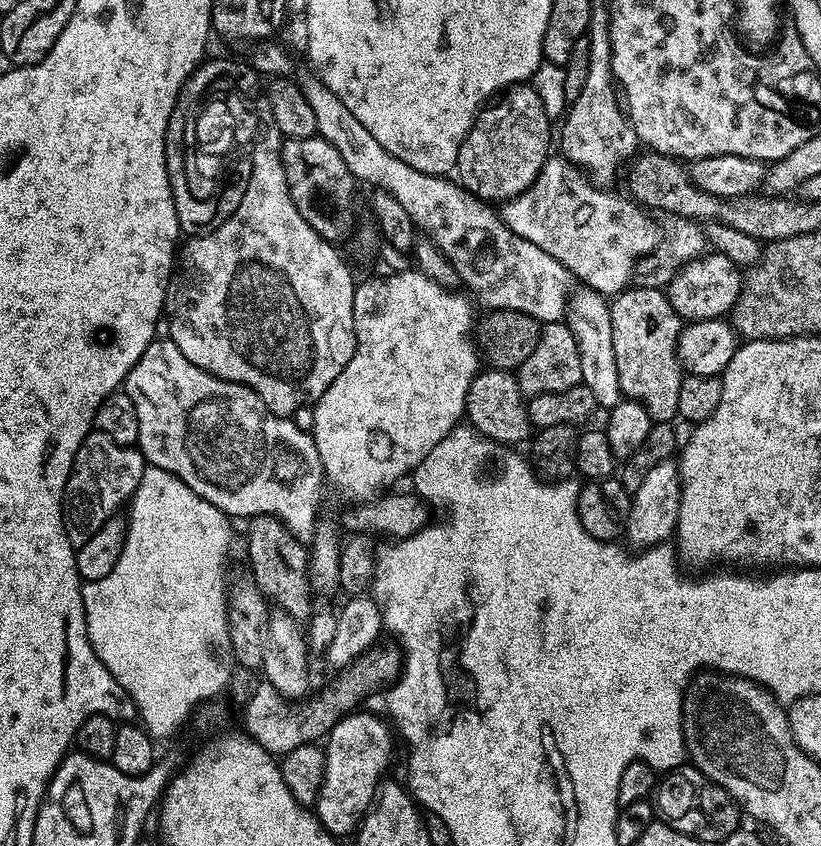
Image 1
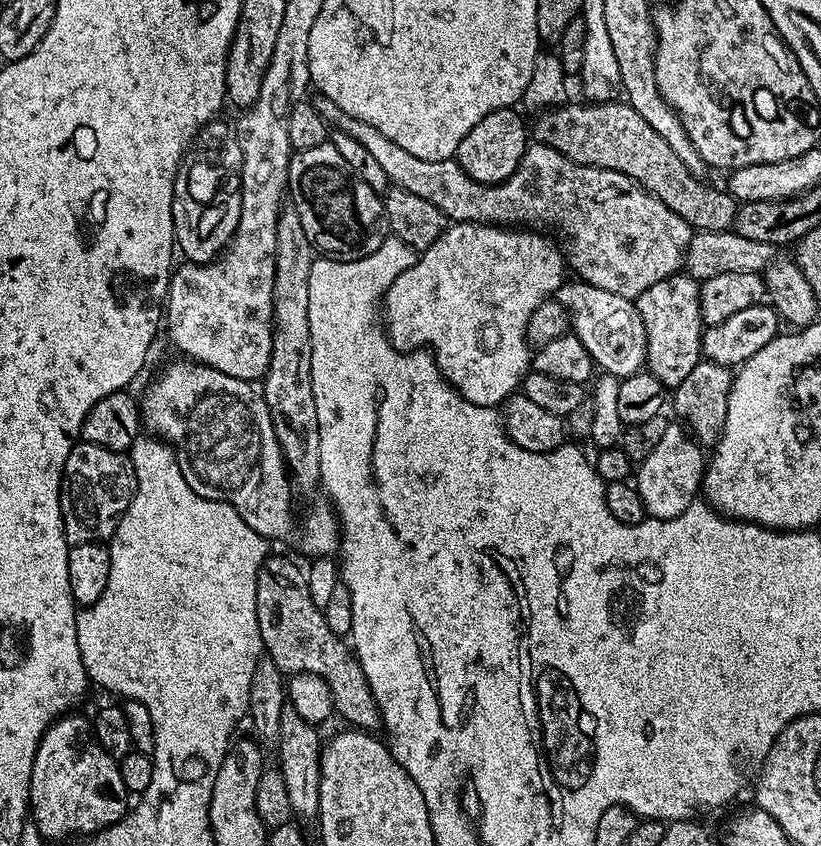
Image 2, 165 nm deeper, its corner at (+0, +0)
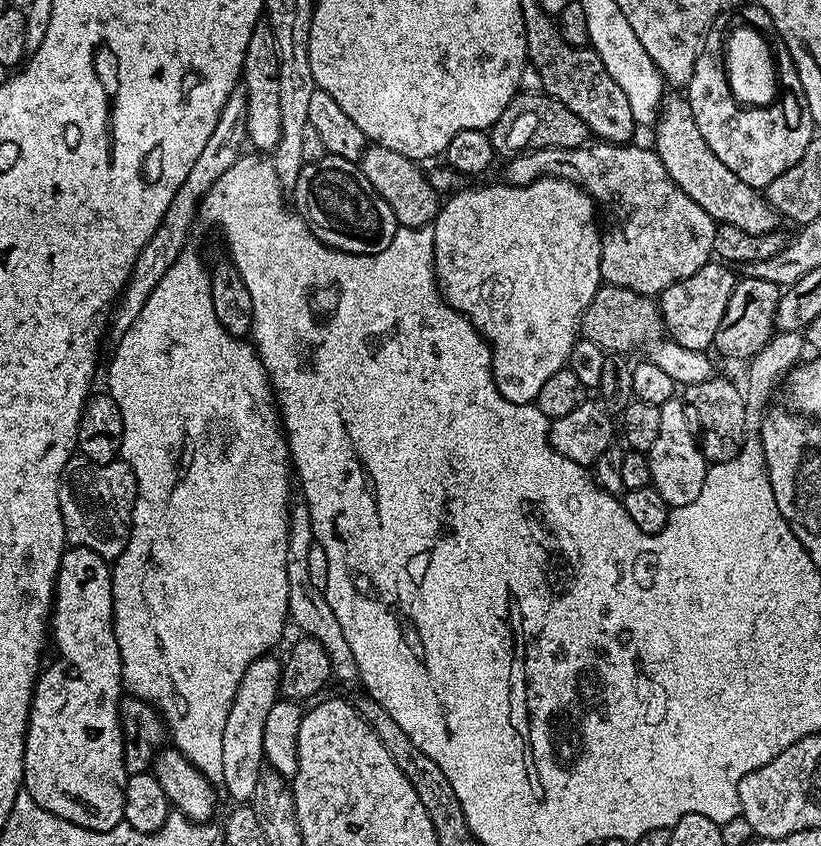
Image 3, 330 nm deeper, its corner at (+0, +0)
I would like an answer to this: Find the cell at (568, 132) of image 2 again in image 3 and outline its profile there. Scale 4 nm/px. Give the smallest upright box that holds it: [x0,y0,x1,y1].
[490,91,590,154]

